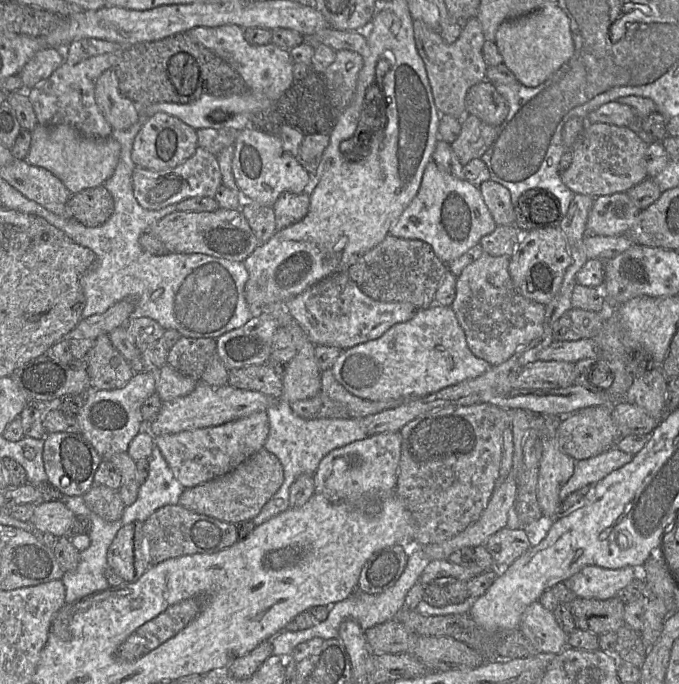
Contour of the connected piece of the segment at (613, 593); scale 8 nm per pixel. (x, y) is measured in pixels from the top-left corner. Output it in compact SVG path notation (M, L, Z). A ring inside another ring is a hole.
M586 566L563 583L578 598L607 600L615 598L639 574L639 569L633 567L606 569Z

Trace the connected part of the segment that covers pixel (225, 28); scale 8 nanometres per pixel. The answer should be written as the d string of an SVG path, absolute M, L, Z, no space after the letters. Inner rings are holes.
M229 24L218 27L195 27L187 32L192 39L229 63L244 79L250 90L277 101L293 84L293 59L289 50L273 43L255 45L244 36L244 29Z

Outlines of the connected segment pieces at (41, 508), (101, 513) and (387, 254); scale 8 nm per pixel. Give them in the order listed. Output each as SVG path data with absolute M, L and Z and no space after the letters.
M39 502L35 504L30 522L35 529L61 538L68 537L75 517L61 502Z
M94 484L82 497L87 508L104 521L121 521L126 506L118 490Z
M390 234L346 268L351 280L372 299L407 302L418 309L426 309L435 304L436 291L447 270L447 265L436 256L428 243Z

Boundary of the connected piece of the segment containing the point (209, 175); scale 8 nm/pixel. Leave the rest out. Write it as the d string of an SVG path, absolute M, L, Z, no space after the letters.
M200 146L190 158L173 168L151 170L135 167L132 172L134 196L148 210L160 210L191 197L215 197L221 185L222 175L216 156Z

